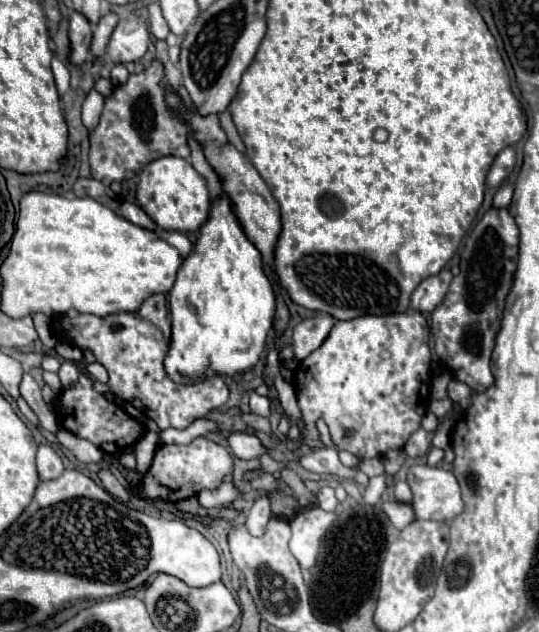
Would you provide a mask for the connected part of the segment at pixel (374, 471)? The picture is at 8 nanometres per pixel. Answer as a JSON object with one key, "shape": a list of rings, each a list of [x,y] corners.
{"shape":[[[373,457],[373,459],[361,459],[359,469],[361,469],[367,477],[381,475],[381,473],[383,473],[383,461],[381,461],[379,457]]]}

